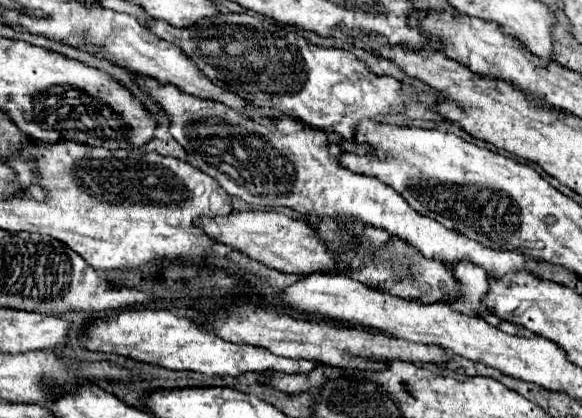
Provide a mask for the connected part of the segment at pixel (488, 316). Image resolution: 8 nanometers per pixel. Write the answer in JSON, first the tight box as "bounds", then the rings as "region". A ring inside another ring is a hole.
{"bounds":[448,261,500,327],"region":[[[460,261],[460,265],[454,267],[454,273],[462,283],[462,295],[456,301],[450,301],[448,307],[466,315],[478,315],[490,325],[500,327],[500,319],[492,315],[482,303],[488,291],[488,275],[484,269],[480,269],[480,265],[472,265],[472,261]]]}

